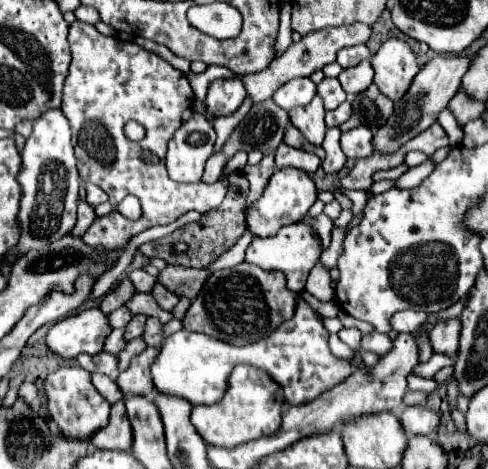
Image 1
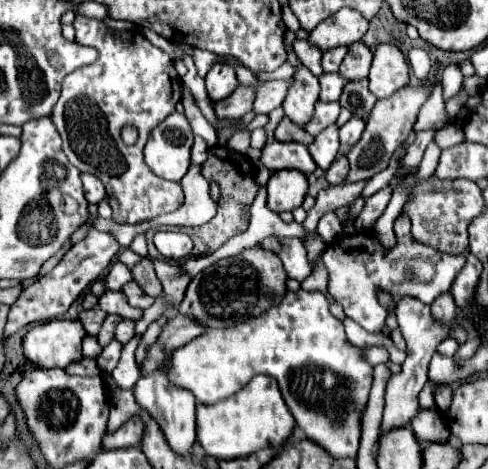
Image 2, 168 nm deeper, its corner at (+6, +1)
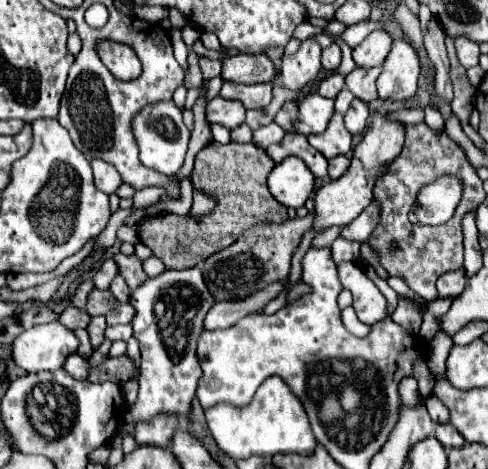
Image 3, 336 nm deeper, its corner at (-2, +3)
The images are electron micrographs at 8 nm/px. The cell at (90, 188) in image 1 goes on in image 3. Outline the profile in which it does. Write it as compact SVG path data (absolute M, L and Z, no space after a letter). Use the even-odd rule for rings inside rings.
M92 160L92 170L94 170L94 180L98 188L106 194L116 192L116 188L122 184L122 178L116 172L116 168L104 160Z

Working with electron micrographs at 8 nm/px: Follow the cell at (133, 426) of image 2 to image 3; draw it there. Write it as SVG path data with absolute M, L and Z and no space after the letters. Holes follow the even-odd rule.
M158 414L146 422L136 424L136 442L138 444L152 444L168 448L172 436L180 424L180 418L174 414Z

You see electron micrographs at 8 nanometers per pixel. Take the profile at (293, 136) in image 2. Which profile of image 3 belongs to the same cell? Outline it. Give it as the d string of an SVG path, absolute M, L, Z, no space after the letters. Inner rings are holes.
M286 102L286 104L278 110L278 114L274 116L274 122L276 122L278 126L282 126L286 132L294 132L292 122L296 120L296 116L298 116L298 106L296 106L296 102Z

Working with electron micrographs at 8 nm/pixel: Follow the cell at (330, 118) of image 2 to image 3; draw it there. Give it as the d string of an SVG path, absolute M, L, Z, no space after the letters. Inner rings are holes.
M306 94L298 104L298 120L294 122L296 132L300 134L320 134L328 126L328 120L334 112L334 100L320 94Z

